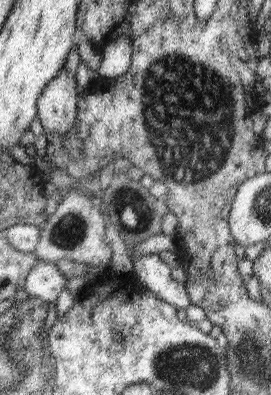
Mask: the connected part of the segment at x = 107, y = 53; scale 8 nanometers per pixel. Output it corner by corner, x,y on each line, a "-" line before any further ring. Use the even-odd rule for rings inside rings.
127,35
108,42
102,47
102,59
96,72
100,74
100,81
116,78
127,72
131,64
133,45

